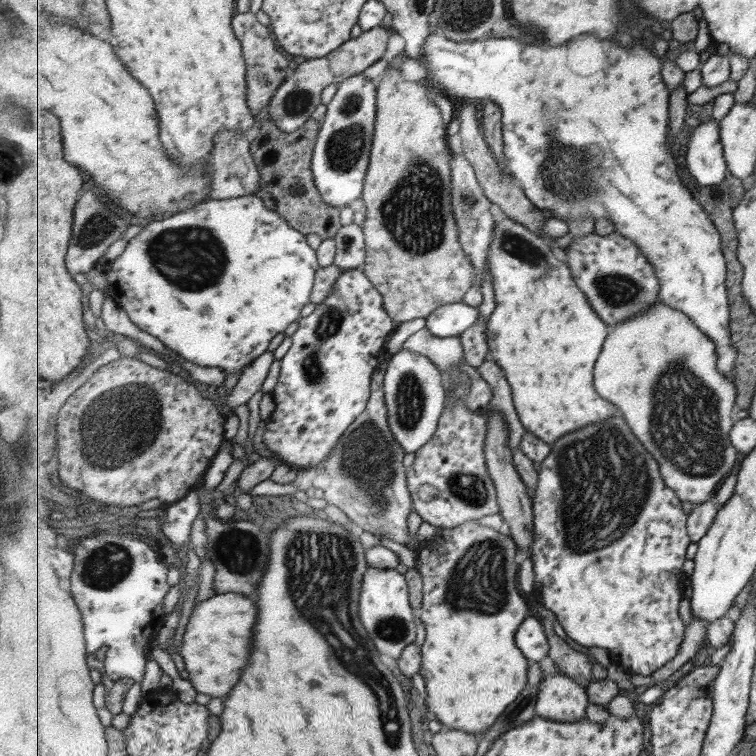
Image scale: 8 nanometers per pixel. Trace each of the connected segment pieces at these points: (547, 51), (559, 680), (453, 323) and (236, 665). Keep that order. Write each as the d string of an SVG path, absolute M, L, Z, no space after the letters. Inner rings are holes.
M434 33L429 36L425 46L426 83L431 90L438 91L442 88L442 93L450 99L454 97L469 98L486 98L497 102L497 106L503 110L503 134L504 145L506 148L507 164L506 168L514 181L520 186L522 192L528 196L539 209L550 210L561 220L576 220L591 217L593 220L598 218L609 219L615 232L619 232L623 237L633 240L645 253L645 256L654 264L655 272L661 279L661 298L670 308L678 309L685 312L687 316L695 321L695 324L707 332L707 336L711 336L711 340L715 340L718 345L719 354L719 370L731 378L735 378L735 368L738 362L739 351L735 348L731 341L731 304L730 289L727 288L728 266L726 255L722 250L722 238L718 232L718 226L711 220L711 216L703 209L703 206L693 198L693 193L683 184L679 172L677 172L677 162L673 160L671 154L671 90L663 80L663 72L661 71L661 58L657 57L651 50L640 46L620 46L609 40L599 40L597 36L579 36L575 40L569 40L565 44L551 46L544 41L535 41L532 43L520 42L518 37L511 36L507 38L484 38L482 41L461 41L457 42L440 33Z
M555 666L557 674L545 675L541 685L540 695L537 700L536 708L538 715L542 718L558 721L561 723L580 723L588 718L587 708L589 708L590 698L585 690L577 681L561 673Z
M463 302L445 304L427 319L426 327L439 337L459 337L479 319L479 308Z
M230 592L216 593L197 602L188 616L180 642L180 656L185 660L188 681L197 693L211 698L229 694L251 660L255 626L259 620L259 605L252 596Z

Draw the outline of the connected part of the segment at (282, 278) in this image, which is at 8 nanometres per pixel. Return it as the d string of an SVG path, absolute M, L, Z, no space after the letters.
M257 195L241 196L226 200L208 200L197 204L186 212L179 212L167 219L154 219L143 226L141 232L135 238L129 240L126 252L111 262L108 272L110 282L106 298L110 296L115 299L123 308L131 321L143 328L145 332L155 336L163 345L179 353L184 360L193 364L205 366L205 368L221 368L227 374L242 375L254 360L269 351L271 341L281 332L289 328L295 320L299 321L301 310L311 302L311 295L314 291L314 282L318 274L319 262L315 250L307 244L306 234L300 232L290 224L288 218L283 217L265 205L262 197Z

